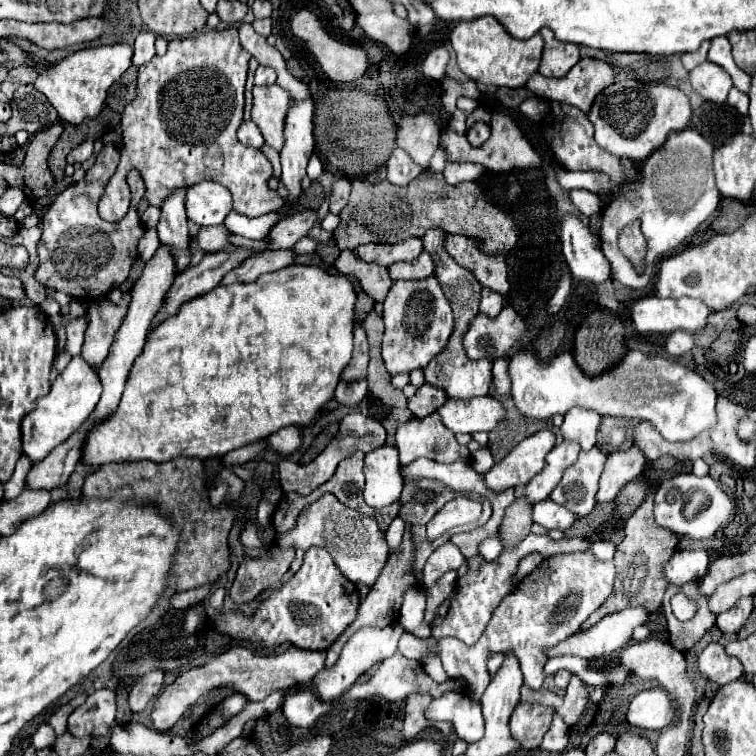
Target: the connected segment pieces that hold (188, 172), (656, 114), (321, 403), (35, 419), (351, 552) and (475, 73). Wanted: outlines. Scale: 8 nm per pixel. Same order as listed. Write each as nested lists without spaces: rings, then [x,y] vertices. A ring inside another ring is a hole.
[[[233,25],[189,39],[173,39],[169,41],[163,57],[155,55],[149,63],[139,67],[137,97],[121,115],[125,141],[121,161],[125,157],[131,169],[141,173],[149,205],[159,207],[171,189],[189,187],[199,181],[215,181],[225,185],[233,195],[233,209],[249,217],[259,217],[283,205],[283,199],[275,191],[267,189],[267,179],[273,173],[269,159],[259,149],[245,147],[237,139],[237,129],[243,123],[243,89],[247,81],[249,57],[251,55],[239,45],[237,27]]]
[[[637,79],[615,81],[601,95],[597,95],[589,119],[595,125],[595,143],[609,151],[611,155],[633,159],[637,163],[645,161],[655,147],[667,141],[667,135],[687,129],[691,121],[689,97],[671,85],[651,85]]]
[[[291,265],[285,269],[279,269],[275,273],[261,275],[259,281],[253,283],[235,283],[235,285],[219,285],[213,291],[199,295],[187,305],[179,307],[179,313],[165,319],[161,325],[157,325],[143,347],[143,353],[139,359],[135,359],[135,365],[129,373],[119,409],[101,425],[97,425],[83,449],[83,461],[89,465],[105,465],[105,463],[121,463],[121,461],[171,461],[177,457],[195,457],[195,459],[207,459],[217,455],[227,455],[229,451],[235,451],[243,445],[261,441],[275,431],[295,425],[295,427],[307,427],[313,423],[313,419],[327,407],[327,403],[333,399],[335,387],[339,383],[339,377],[347,363],[351,361],[353,353],[353,329],[355,329],[355,289],[353,283],[345,275],[329,275],[327,271],[313,267],[313,265]]]
[[[81,355],[73,357],[71,363],[65,367],[63,373],[57,375],[57,379],[51,385],[51,391],[37,401],[37,409],[31,411],[23,423],[21,423],[21,439],[23,439],[23,453],[33,461],[45,459],[51,449],[55,449],[59,443],[63,443],[73,431],[79,429],[79,425],[91,415],[97,401],[101,397],[101,381],[97,377],[97,371],[91,369]]]
[[[325,493],[321,499],[307,505],[299,513],[295,527],[291,531],[279,535],[277,541],[275,541],[275,545],[279,549],[287,549],[291,543],[293,543],[293,547],[297,551],[297,555],[295,555],[291,567],[289,567],[291,573],[295,573],[299,569],[299,565],[303,561],[303,553],[307,551],[307,547],[313,547],[313,545],[325,547],[333,555],[335,565],[341,569],[341,573],[351,583],[373,585],[375,579],[379,577],[381,569],[385,567],[385,561],[387,561],[385,535],[379,531],[375,519],[373,517],[361,517],[361,513],[357,513],[355,509],[345,507],[331,493]]]
[[[479,17],[475,21],[457,23],[449,35],[449,41],[457,53],[457,63],[461,71],[483,85],[497,85],[497,87],[523,87],[527,79],[537,73],[543,53],[543,39],[541,35],[533,35],[527,41],[513,39],[505,27],[493,17]]]

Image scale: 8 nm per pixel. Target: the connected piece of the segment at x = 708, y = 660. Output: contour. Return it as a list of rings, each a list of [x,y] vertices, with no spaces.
[[[709,643],[695,659],[695,667],[701,675],[705,675],[709,681],[715,681],[717,685],[735,681],[743,675],[743,667],[739,659],[733,659],[725,653],[723,645]]]

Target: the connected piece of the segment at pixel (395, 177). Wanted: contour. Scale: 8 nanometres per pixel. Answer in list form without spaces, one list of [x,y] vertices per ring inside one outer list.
[[[395,149],[387,161],[387,179],[399,187],[405,187],[407,183],[411,183],[417,175],[421,173],[421,167],[417,167],[417,163],[403,151],[403,149]]]

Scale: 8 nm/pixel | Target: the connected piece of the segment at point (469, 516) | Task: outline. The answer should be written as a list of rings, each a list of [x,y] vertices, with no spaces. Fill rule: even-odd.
[[[457,495],[453,501],[445,503],[445,507],[429,521],[426,527],[427,538],[432,542],[453,527],[477,521],[479,515],[481,515],[481,503],[479,501]]]

